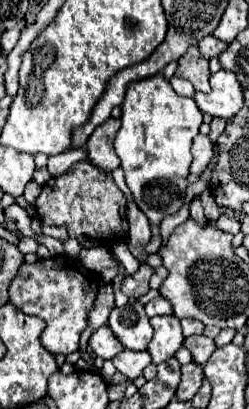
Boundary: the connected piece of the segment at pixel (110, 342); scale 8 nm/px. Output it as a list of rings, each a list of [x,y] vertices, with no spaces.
[[[101,326],[99,330],[95,330],[89,338],[89,346],[95,352],[95,356],[101,356],[105,360],[115,358],[123,350],[121,342],[115,338],[115,334],[111,332],[109,326]]]

